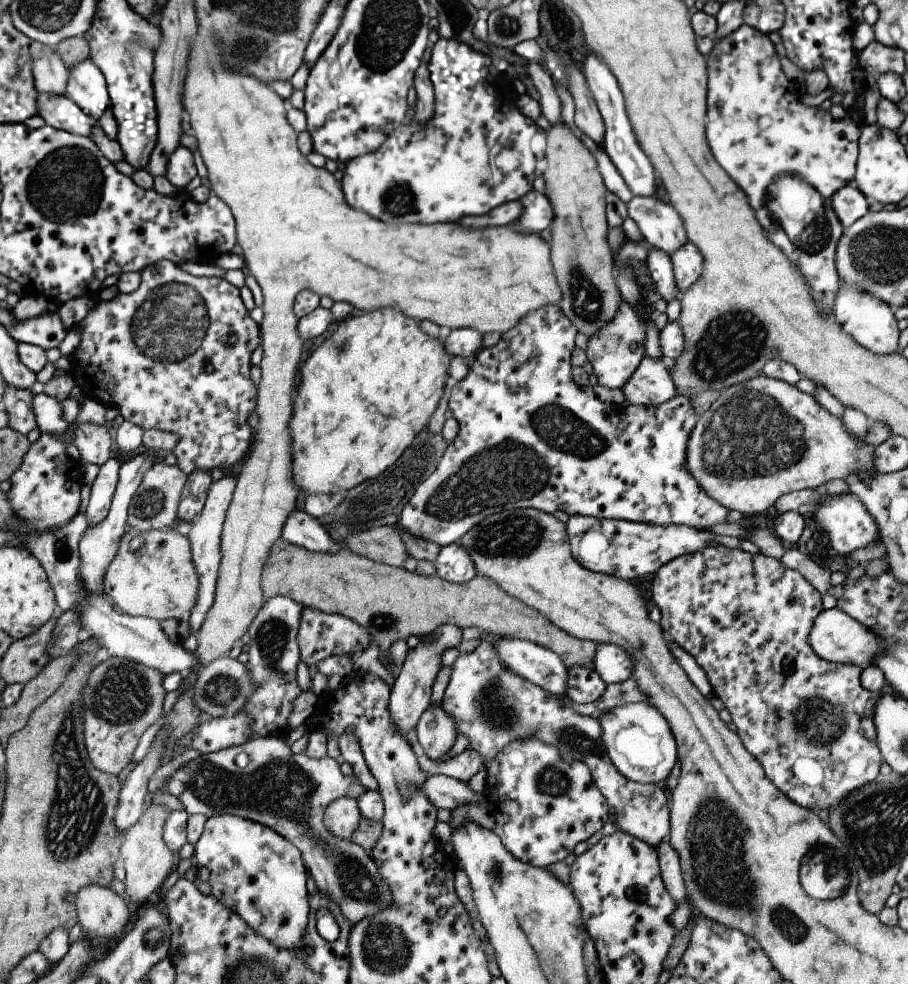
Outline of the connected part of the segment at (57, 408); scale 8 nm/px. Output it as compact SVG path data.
M41 394L31 396L31 415L40 434L51 437L63 435L69 424L63 420L62 406L55 398Z

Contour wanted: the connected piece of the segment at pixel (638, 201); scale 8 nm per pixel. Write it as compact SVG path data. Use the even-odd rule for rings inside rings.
M632 196L626 214L637 225L643 240L667 255L686 242L682 221L669 203L654 196Z

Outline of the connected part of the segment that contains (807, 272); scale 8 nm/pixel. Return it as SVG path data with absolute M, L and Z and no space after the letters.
M742 23L737 30L731 32L727 37L722 37L714 42L712 50L705 56L706 58L706 96L707 96L707 120L705 130L707 130L707 144L709 150L715 158L717 165L727 172L731 181L746 195L750 208L754 210L756 220L763 230L767 230L766 238L783 252L783 255L800 271L810 287L811 297L818 304L824 313L832 313L832 300L838 290L839 276L835 269L835 252L838 241L842 236L843 228L837 221L833 210L830 208L830 197L837 190L846 186L854 180L856 157L858 156L858 137L863 126L861 118L857 113L847 110L846 116L842 120L833 120L829 112L825 112L818 107L804 106L799 102L798 96L793 92L787 92L788 80L785 78L779 64L779 57L775 53L773 44L767 35L758 32Z

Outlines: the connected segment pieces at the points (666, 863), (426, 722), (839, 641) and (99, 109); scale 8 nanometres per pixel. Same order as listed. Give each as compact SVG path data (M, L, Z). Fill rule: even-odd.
M667 839L663 840L655 850L660 876L666 892L674 901L675 906L682 904L686 901L686 893L677 854L671 849Z
M429 706L416 723L415 734L423 753L432 761L447 759L445 753L456 740L454 723L440 706Z
M836 607L821 610L815 618L808 633L809 649L822 660L831 663L856 665L865 668L870 664L874 655L880 653L884 645L868 629L852 620L847 614L841 613Z
M85 60L68 72L65 96L86 116L98 120L110 108L106 83L91 60Z

